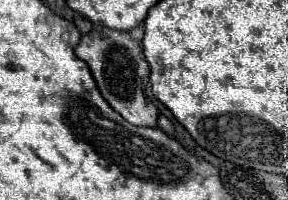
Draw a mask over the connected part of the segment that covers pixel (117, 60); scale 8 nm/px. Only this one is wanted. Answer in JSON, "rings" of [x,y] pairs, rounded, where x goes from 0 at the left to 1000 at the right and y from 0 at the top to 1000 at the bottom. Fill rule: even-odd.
{"rings":[[[340,130],[278,190],[271,230],[257,240],[257,270],[313,330],[340,450],[431,600],[472,630],[542,630],[549,540],[507,500],[500,450],[486,430],[500,420],[500,390],[514,390],[521,360],[486,210],[458,200],[444,160],[410,160],[368,130]]]}

